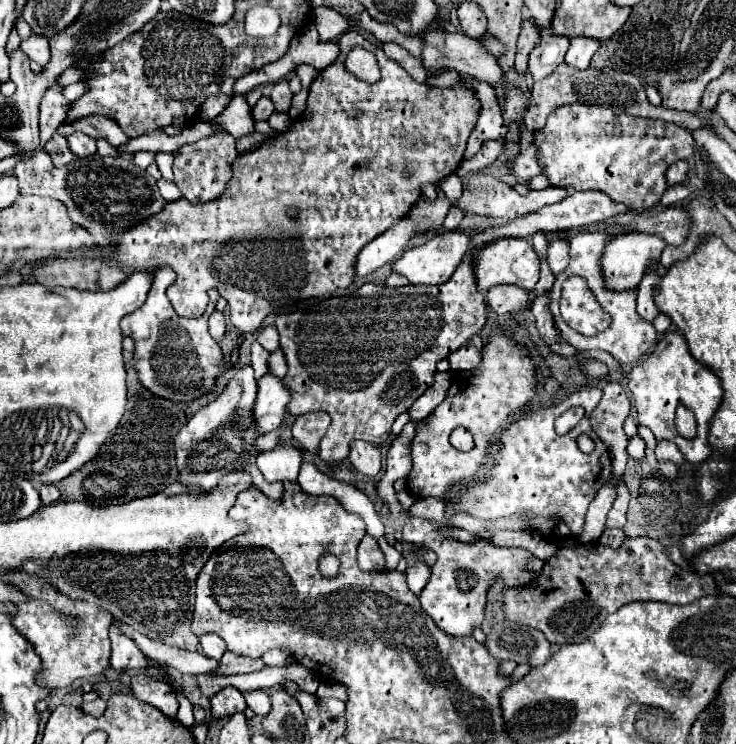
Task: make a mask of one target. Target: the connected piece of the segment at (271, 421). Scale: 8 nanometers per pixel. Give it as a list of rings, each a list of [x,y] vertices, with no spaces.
[[[265,374],[259,380],[259,392],[253,404],[257,434],[269,434],[277,430],[283,420],[287,404],[289,404],[289,392],[285,390],[283,382],[273,374]]]

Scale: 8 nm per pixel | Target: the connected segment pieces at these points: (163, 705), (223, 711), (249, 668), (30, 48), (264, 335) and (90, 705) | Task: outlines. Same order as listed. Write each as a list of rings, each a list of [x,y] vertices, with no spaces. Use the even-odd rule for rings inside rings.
[[[139,672],[131,678],[131,690],[137,698],[141,698],[143,702],[159,708],[165,716],[169,716],[169,718],[177,716],[177,706],[179,704],[177,704],[175,692],[163,680],[155,678],[155,676],[149,676],[145,672]]]
[[[227,686],[227,688],[219,690],[215,696],[211,696],[211,716],[213,716],[213,720],[233,716],[237,712],[243,712],[245,708],[247,708],[247,704],[245,704],[243,694],[233,686]]]
[[[225,652],[221,658],[221,670],[217,670],[217,674],[249,674],[249,672],[257,672],[263,670],[265,662],[261,658],[245,658],[245,656],[237,656],[233,652]]]
[[[37,34],[29,36],[27,40],[21,42],[21,50],[33,60],[37,62],[41,68],[47,68],[47,62],[51,58],[51,50],[49,50],[49,42]]]
[[[265,326],[259,336],[257,336],[257,342],[267,350],[267,352],[273,352],[279,348],[279,334],[277,334],[277,328],[275,326]]]
[[[97,698],[97,700],[93,700],[93,702],[83,702],[83,704],[81,704],[81,708],[85,713],[95,717],[102,716],[106,707],[107,703],[103,698]]]

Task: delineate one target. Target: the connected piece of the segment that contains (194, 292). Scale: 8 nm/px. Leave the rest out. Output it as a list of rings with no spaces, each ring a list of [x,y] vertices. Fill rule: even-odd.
[[[355,30],[345,32],[341,36],[341,40],[339,40],[339,46],[341,46],[339,58],[331,66],[321,70],[317,74],[315,82],[311,84],[309,106],[303,110],[303,114],[297,120],[293,120],[293,124],[285,132],[281,132],[281,134],[277,132],[277,134],[269,136],[257,150],[237,156],[237,162],[233,162],[233,176],[229,180],[229,188],[221,194],[221,198],[217,198],[213,202],[207,202],[207,204],[195,204],[195,206],[189,204],[185,198],[181,198],[177,202],[169,202],[165,206],[165,210],[161,210],[161,214],[155,214],[155,218],[147,218],[139,226],[133,226],[133,228],[125,230],[125,234],[121,234],[121,244],[117,246],[117,252],[113,254],[113,258],[117,262],[121,262],[125,266],[131,266],[135,270],[147,270],[147,268],[155,270],[155,268],[161,268],[161,266],[171,266],[177,272],[177,282],[167,290],[167,294],[169,294],[169,300],[171,300],[171,304],[173,304],[173,308],[175,308],[175,312],[179,316],[199,318],[205,312],[207,290],[209,288],[217,288],[219,294],[229,302],[229,308],[231,308],[229,320],[231,320],[231,324],[243,334],[253,334],[253,332],[257,332],[261,328],[263,318],[267,314],[271,314],[273,310],[277,310],[277,308],[295,304],[299,300],[315,298],[315,296],[327,298],[327,296],[335,296],[335,294],[343,292],[355,280],[353,262],[355,262],[359,250],[365,244],[369,244],[373,238],[383,234],[387,228],[391,228],[397,220],[407,216],[411,206],[419,200],[423,184],[427,184],[427,182],[437,184],[443,178],[447,178],[449,174],[457,172],[457,168],[459,168],[459,164],[463,160],[463,154],[465,154],[467,138],[471,136],[471,132],[473,132],[473,128],[477,124],[479,112],[481,112],[481,100],[479,100],[479,96],[477,96],[475,88],[473,88],[475,80],[473,78],[465,78],[465,80],[459,80],[457,84],[453,84],[449,88],[431,88],[425,83],[415,82],[395,60],[385,56],[381,46],[365,40]],[[355,46],[361,46],[361,48],[365,48],[365,50],[375,54],[375,58],[379,62],[379,70],[381,70],[381,78],[375,84],[363,82],[361,78],[357,78],[357,76],[353,76],[353,74],[349,74],[345,70],[345,58],[347,58],[349,50],[355,48]],[[287,206],[297,206],[299,208],[299,216],[297,218],[289,218],[287,216]]]

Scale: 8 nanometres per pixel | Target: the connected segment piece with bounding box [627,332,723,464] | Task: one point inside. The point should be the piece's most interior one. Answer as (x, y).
(670, 376)

